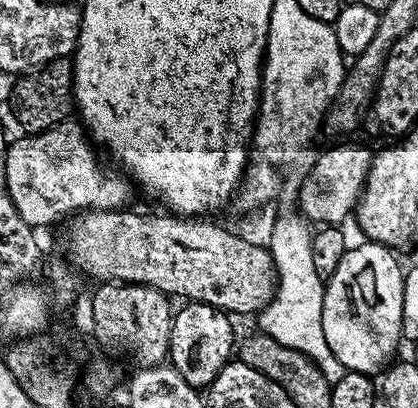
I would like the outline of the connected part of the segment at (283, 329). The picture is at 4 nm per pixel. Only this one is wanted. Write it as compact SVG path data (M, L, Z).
M292 210L276 218L275 225L271 228L271 244L269 243L277 277L275 296L258 313L258 331L262 335L273 337L281 346L305 354L334 386L343 377L345 369L341 362L337 362L333 350L329 350L329 342L325 342L325 330L321 326L325 280L313 267L312 235L308 221L298 211Z

